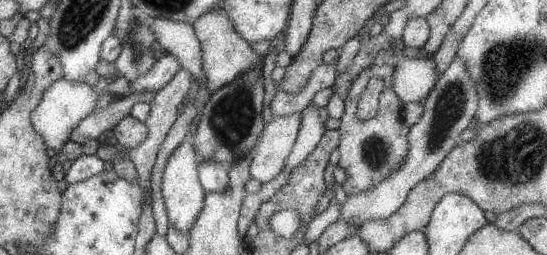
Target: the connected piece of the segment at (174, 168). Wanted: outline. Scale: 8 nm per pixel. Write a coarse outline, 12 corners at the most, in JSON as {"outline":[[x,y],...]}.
{"outline":[[188,138],[170,152],[161,196],[168,226],[183,232],[205,191]]}

